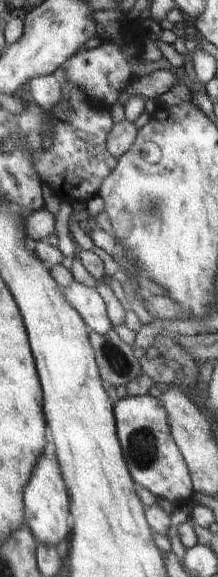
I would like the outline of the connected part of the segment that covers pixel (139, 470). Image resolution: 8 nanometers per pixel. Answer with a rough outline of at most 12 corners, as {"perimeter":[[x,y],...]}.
{"perimeter":[[151,394],[115,404],[135,483],[181,504],[193,495],[170,416]]}

